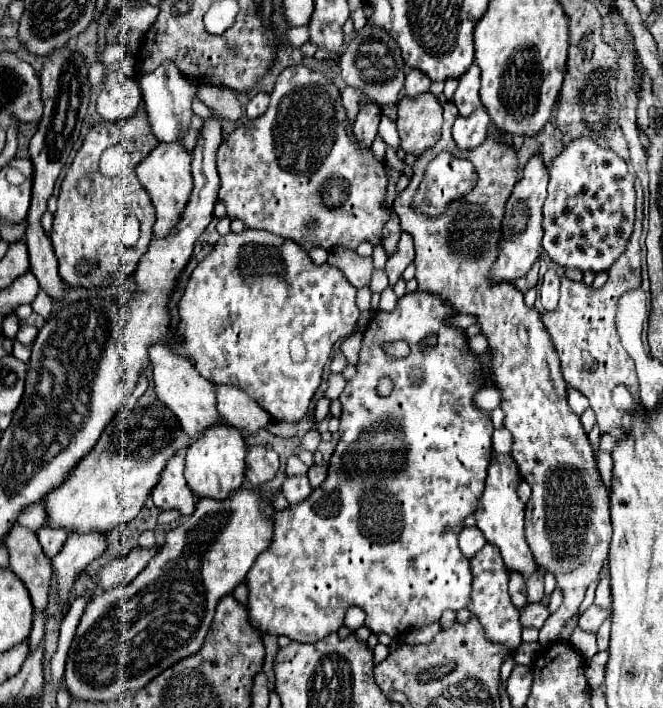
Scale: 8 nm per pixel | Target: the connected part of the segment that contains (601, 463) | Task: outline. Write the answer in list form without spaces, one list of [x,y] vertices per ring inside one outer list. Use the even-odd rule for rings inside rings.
[[[599,453],[597,457],[597,467],[601,471],[601,477],[603,477],[603,483],[607,485],[607,489],[611,491],[611,471],[613,471],[613,459],[609,453]]]

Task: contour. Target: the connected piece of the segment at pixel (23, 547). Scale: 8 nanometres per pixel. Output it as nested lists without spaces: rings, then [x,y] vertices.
[[[15,523],[11,533],[7,533],[5,537],[5,545],[9,549],[9,557],[11,557],[11,571],[15,571],[17,577],[21,577],[21,581],[27,585],[29,593],[31,593],[31,599],[33,599],[33,605],[35,605],[35,621],[33,621],[33,629],[31,629],[31,635],[29,635],[29,645],[31,645],[31,651],[37,649],[39,641],[43,639],[43,631],[45,631],[45,609],[47,609],[47,603],[49,603],[49,585],[51,585],[51,579],[53,579],[53,567],[51,567],[51,559],[43,553],[43,547],[37,539],[37,533],[33,533],[31,529]]]

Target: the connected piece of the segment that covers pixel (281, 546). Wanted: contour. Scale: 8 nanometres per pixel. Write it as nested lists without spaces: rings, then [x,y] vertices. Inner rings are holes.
[[[409,293],[405,297],[399,299],[399,305],[393,313],[385,313],[385,311],[377,311],[365,331],[363,337],[363,349],[361,349],[361,357],[357,363],[357,375],[347,383],[347,387],[343,389],[343,393],[339,395],[339,401],[343,405],[343,413],[341,413],[341,425],[339,425],[339,443],[337,449],[329,461],[329,473],[327,479],[311,491],[311,495],[303,501],[297,503],[295,507],[287,507],[283,511],[275,511],[275,537],[271,539],[271,547],[267,547],[267,551],[263,551],[263,555],[259,555],[259,559],[255,561],[255,567],[251,567],[251,571],[247,573],[245,585],[249,589],[249,601],[247,601],[247,611],[249,611],[249,619],[251,625],[261,633],[269,633],[269,635],[287,635],[293,641],[301,641],[301,643],[317,643],[319,639],[327,637],[329,633],[335,633],[339,627],[345,625],[345,613],[349,607],[361,607],[365,611],[365,621],[363,625],[375,633],[387,633],[389,637],[399,637],[411,629],[419,629],[423,625],[429,625],[433,621],[439,621],[441,613],[445,609],[465,609],[469,603],[469,595],[471,595],[471,571],[469,571],[469,559],[463,557],[463,553],[459,551],[457,545],[457,537],[461,533],[461,521],[471,515],[479,503],[479,495],[483,493],[485,487],[485,479],[487,479],[487,467],[491,463],[493,457],[493,447],[491,447],[491,435],[493,435],[493,425],[487,413],[479,411],[473,405],[473,395],[481,389],[481,379],[479,379],[479,361],[477,357],[469,355],[465,351],[465,337],[457,327],[451,327],[445,323],[445,319],[453,313],[453,309],[443,303],[437,295],[431,293]],[[431,335],[437,335],[437,345],[435,347],[425,347],[425,339],[429,339]],[[399,339],[405,339],[411,345],[411,353],[403,359],[395,359],[389,357],[387,353],[383,353],[383,345],[387,343],[395,343]],[[415,365],[421,365],[425,369],[425,383],[415,387],[411,383],[411,369]],[[381,377],[391,377],[395,381],[395,387],[391,391],[391,395],[387,397],[379,397],[377,395],[377,381]]]

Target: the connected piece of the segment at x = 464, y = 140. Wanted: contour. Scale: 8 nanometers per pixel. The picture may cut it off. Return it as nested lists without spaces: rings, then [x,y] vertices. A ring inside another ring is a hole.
[[[481,105],[477,111],[469,117],[457,117],[453,123],[453,139],[461,149],[473,149],[481,145],[487,137],[487,127],[491,119],[487,115],[487,109]]]

